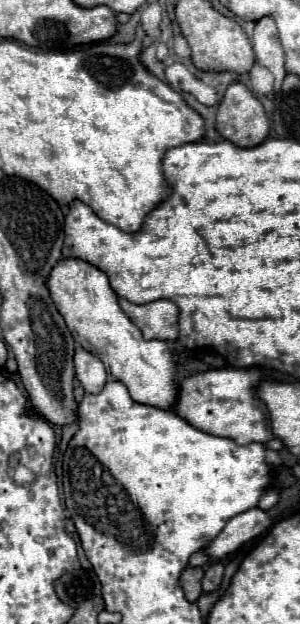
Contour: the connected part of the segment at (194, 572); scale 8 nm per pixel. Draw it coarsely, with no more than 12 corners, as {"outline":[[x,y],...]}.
{"outline":[[186,568],[180,588],[188,602],[202,594],[202,568]]}

